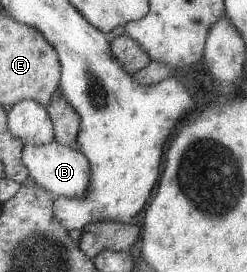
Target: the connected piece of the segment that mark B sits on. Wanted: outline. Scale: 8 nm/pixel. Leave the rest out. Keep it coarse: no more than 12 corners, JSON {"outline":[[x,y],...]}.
{"outline":[[22,145],[29,180],[82,199],[90,170],[73,146]]}

